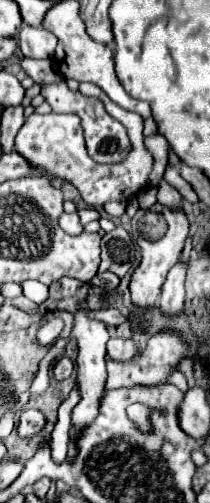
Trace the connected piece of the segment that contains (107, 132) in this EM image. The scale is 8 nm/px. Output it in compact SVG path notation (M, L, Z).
M60 79L58 83L40 85L40 95L44 97L44 101L48 101L48 105L52 107L54 113L74 113L80 117L80 125L82 125L84 137L86 137L86 149L94 161L98 161L98 163L120 163L130 153L132 143L126 135L126 129L116 119L108 117L100 99L86 97L80 91L70 91L64 79Z

